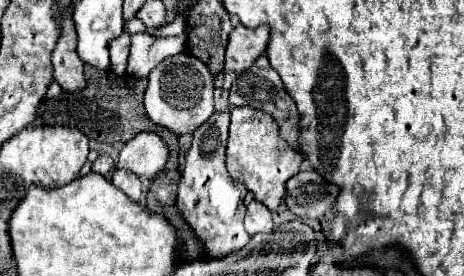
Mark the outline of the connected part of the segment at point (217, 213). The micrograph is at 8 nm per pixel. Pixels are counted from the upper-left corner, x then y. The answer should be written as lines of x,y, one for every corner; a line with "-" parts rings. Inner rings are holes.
212,114
206,124
202,124
192,134
192,146
186,152
186,166
178,186
176,206
188,226
194,230
200,246
204,248
204,260
222,260
234,250
240,250
248,244
250,236
244,230
244,196
246,186
234,182
226,170
226,140
228,140
228,122
230,114

